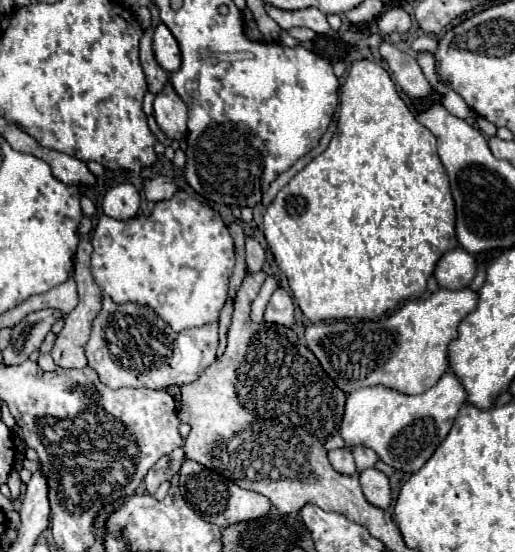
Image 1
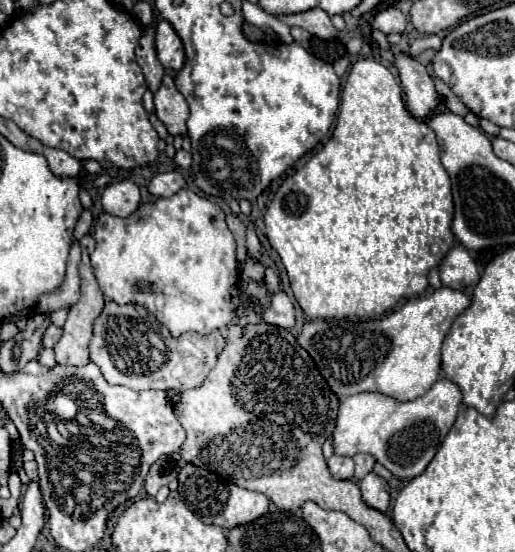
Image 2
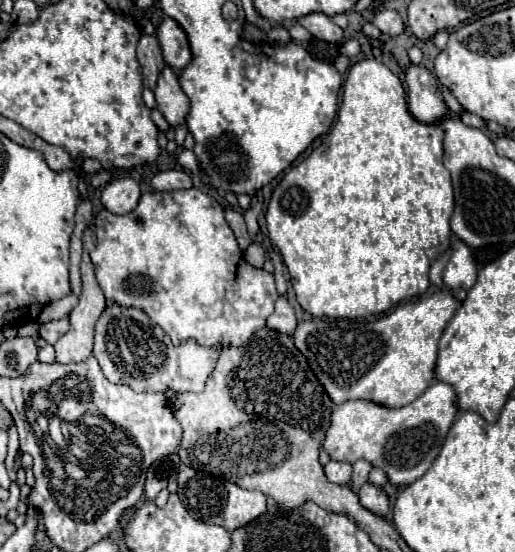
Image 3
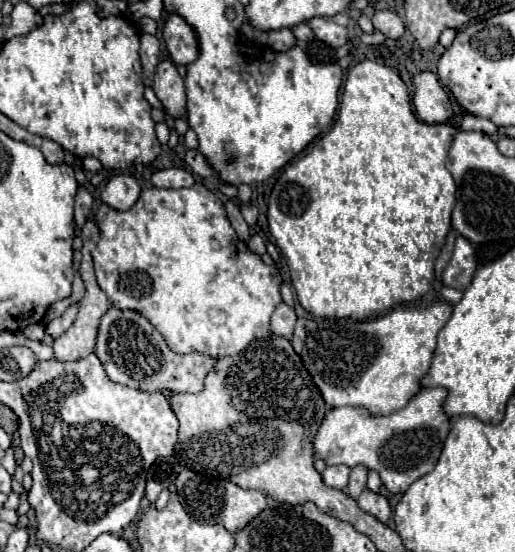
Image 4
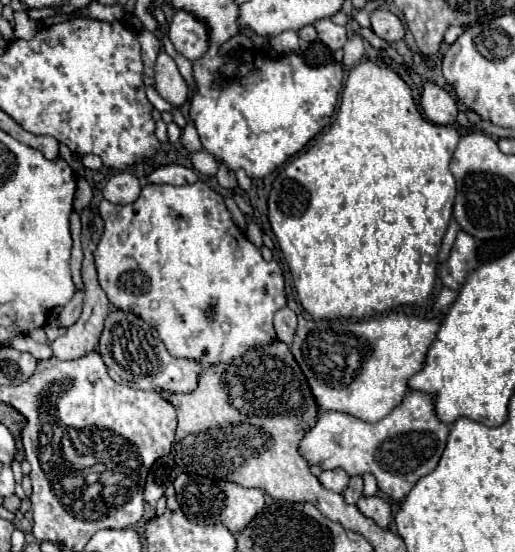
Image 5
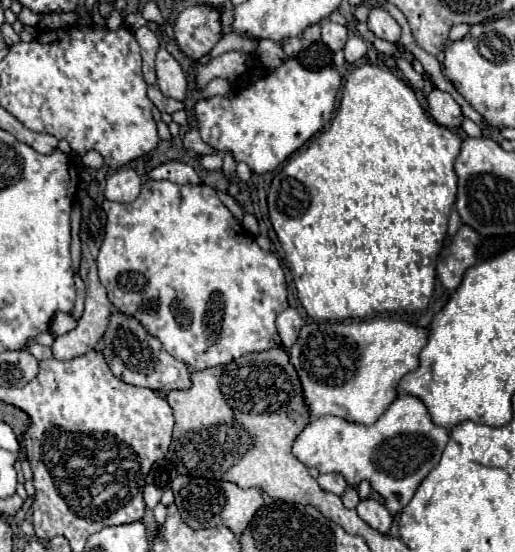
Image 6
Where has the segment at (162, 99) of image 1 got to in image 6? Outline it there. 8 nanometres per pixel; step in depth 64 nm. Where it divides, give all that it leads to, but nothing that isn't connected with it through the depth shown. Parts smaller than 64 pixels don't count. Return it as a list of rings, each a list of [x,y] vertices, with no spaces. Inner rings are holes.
[[[164,46],[158,50],[158,56],[156,56],[156,78],[158,78],[156,84],[166,98],[174,98],[180,102],[186,98],[186,92],[188,92],[186,76],[180,64],[166,52]]]

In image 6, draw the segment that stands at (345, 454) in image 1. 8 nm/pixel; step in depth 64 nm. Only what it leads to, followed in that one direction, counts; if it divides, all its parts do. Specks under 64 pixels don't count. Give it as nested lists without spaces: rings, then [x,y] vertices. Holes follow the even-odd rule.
[[[320,474],[318,476],[318,484],[320,484],[320,488],[324,488],[326,492],[334,492],[334,494],[342,494],[344,490],[346,490],[346,480],[344,480],[344,476],[342,474]]]

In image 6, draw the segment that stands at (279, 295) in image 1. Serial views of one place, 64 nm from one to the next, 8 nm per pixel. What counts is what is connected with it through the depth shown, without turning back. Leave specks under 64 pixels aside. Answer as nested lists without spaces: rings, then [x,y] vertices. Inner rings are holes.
[[[286,308],[284,312],[278,314],[276,328],[278,328],[278,334],[280,334],[282,346],[290,348],[296,342],[296,336],[298,336],[302,324],[304,324],[304,320],[300,318],[300,314],[294,308]]]

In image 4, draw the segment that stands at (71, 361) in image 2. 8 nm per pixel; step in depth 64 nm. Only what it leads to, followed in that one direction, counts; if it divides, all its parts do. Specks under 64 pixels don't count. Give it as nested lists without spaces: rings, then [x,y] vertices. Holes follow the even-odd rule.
[[[90,218],[84,228],[82,228],[82,240],[84,240],[84,248],[82,248],[82,262],[80,262],[80,276],[86,288],[84,298],[80,300],[80,308],[78,308],[78,316],[74,320],[74,324],[60,336],[54,340],[54,354],[58,360],[62,362],[74,362],[74,360],[82,360],[88,354],[94,352],[94,344],[96,344],[96,332],[98,332],[98,324],[100,318],[104,316],[104,312],[108,310],[108,298],[106,294],[100,290],[100,286],[96,284],[96,276],[94,276],[94,266],[92,266],[92,258],[90,258],[90,250],[96,246],[98,242],[98,226],[94,224],[94,220]]]

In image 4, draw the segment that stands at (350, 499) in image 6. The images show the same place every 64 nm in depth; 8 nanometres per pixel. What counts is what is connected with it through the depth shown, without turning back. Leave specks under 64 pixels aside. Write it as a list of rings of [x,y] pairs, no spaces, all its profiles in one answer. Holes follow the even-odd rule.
[[[354,466],[352,468],[352,474],[350,474],[350,482],[348,482],[348,488],[346,492],[356,500],[360,496],[360,492],[366,488],[366,474],[368,474],[368,468],[366,466]]]

